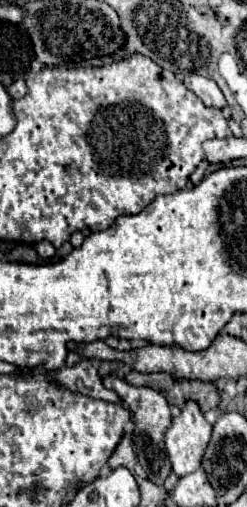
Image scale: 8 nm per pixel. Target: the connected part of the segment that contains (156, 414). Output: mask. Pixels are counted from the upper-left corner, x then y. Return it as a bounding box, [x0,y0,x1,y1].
[104,375,172,485]

